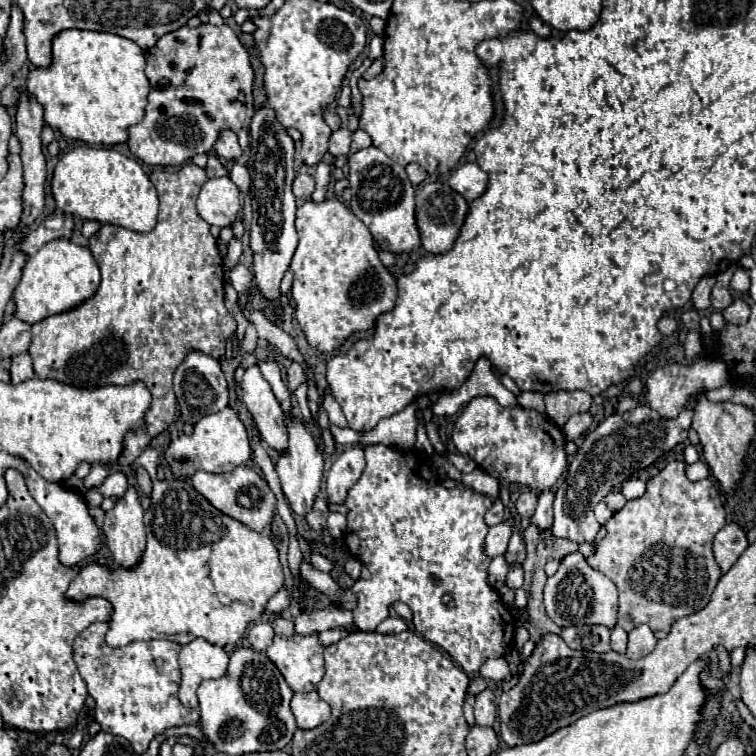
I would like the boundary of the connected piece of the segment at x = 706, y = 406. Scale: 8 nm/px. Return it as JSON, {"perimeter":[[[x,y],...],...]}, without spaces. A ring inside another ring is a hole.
{"perimeter":[[[701,393],[695,395],[697,405],[695,405],[695,417],[693,417],[693,429],[701,437],[701,447],[703,447],[703,457],[715,475],[715,479],[721,483],[721,487],[727,493],[735,493],[737,483],[743,477],[745,471],[745,457],[749,451],[749,445],[755,439],[755,417],[753,411],[745,405],[735,405],[735,403],[711,403],[707,401]]]}

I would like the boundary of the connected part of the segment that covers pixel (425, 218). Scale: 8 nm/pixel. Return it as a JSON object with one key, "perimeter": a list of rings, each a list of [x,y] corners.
{"perimeter":[[[437,181],[437,183],[423,185],[417,191],[417,225],[421,229],[423,247],[433,255],[447,253],[455,245],[455,239],[459,237],[467,211],[469,211],[469,203],[447,183]]]}

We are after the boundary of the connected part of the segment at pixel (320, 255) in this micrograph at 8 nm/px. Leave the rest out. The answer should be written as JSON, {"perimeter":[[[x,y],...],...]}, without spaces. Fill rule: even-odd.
{"perimeter":[[[331,197],[321,203],[305,201],[297,209],[295,225],[297,225],[299,245],[289,265],[289,269],[293,271],[291,297],[295,299],[297,321],[309,345],[327,355],[337,351],[353,333],[375,327],[377,319],[395,307],[397,281],[381,263],[371,231],[351,213],[351,209],[339,197]]]}

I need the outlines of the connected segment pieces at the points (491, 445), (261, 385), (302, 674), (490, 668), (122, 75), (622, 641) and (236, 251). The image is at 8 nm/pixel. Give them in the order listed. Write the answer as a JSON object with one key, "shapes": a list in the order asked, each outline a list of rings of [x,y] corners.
{"shapes":[[[[489,395],[475,397],[463,407],[463,411],[455,423],[455,429],[453,429],[453,443],[461,455],[469,455],[483,471],[487,471],[495,479],[505,481],[505,483],[519,483],[537,493],[551,489],[567,467],[565,437],[561,433],[561,427],[551,423],[551,419],[547,415],[543,415],[535,409],[525,409],[521,405],[513,407],[513,409],[501,407],[495,401],[495,397],[489,397]]],[[[251,365],[245,369],[243,381],[241,381],[241,399],[247,405],[247,409],[253,415],[255,425],[259,427],[259,433],[263,439],[273,447],[275,451],[287,449],[287,429],[285,429],[285,413],[275,399],[271,385],[265,381],[265,377],[259,371],[259,365]]],[[[317,633],[307,637],[293,635],[289,639],[275,637],[267,649],[267,657],[275,663],[295,693],[313,691],[325,675],[323,647],[319,645]]],[[[499,657],[499,659],[487,659],[487,663],[483,663],[479,675],[485,677],[485,679],[491,679],[491,681],[503,681],[509,675],[507,661],[503,657]]],[[[67,29],[53,39],[53,63],[49,69],[33,69],[27,77],[27,91],[37,97],[45,109],[45,123],[61,131],[69,139],[79,139],[93,145],[115,145],[127,141],[127,129],[139,123],[145,115],[149,79],[143,73],[145,53],[133,41],[99,31]]],[[[615,625],[611,629],[611,649],[617,653],[625,653],[625,647],[627,647],[627,633],[619,625]]],[[[233,239],[233,241],[229,243],[227,255],[225,255],[225,271],[231,271],[231,269],[237,265],[239,255],[241,255],[241,241],[239,241],[239,239]]]]}

